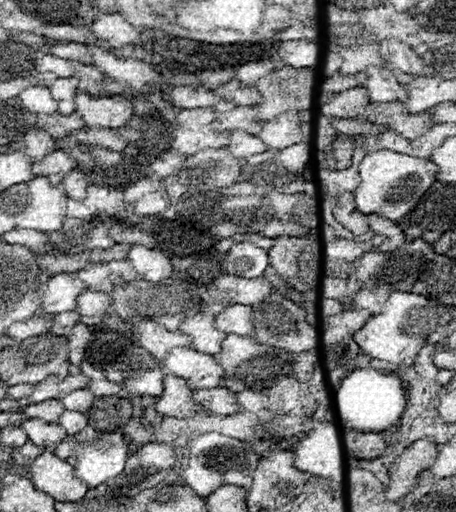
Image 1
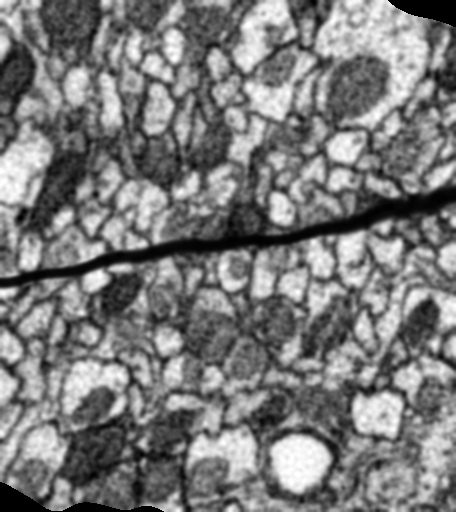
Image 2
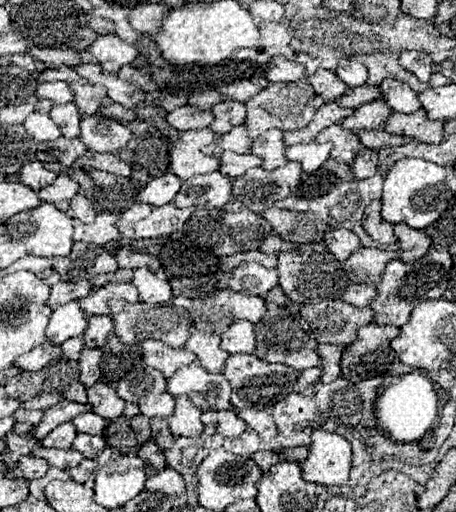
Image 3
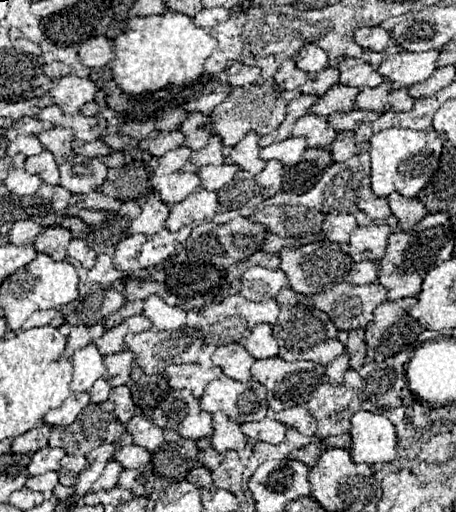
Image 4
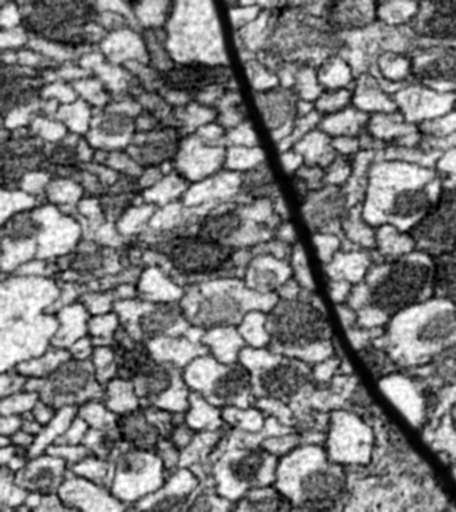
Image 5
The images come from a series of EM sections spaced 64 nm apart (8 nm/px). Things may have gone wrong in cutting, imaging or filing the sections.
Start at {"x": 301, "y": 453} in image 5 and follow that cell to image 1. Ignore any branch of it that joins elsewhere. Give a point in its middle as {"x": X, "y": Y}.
{"x": 277, "y": 482}

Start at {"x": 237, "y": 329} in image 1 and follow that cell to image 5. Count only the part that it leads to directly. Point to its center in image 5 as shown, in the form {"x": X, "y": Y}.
{"x": 253, "y": 329}

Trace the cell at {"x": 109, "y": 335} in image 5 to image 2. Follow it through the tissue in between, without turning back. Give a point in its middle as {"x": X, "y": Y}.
{"x": 340, "y": 179}

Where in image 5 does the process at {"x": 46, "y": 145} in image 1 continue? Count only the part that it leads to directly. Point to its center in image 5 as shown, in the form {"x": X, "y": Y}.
{"x": 35, "y": 182}

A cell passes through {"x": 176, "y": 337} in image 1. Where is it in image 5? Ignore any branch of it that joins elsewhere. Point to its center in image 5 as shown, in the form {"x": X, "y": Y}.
{"x": 178, "y": 350}

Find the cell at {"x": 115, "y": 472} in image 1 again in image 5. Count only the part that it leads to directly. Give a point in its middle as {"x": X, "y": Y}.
{"x": 140, "y": 474}

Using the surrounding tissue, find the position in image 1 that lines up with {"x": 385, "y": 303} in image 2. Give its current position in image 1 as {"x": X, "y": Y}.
{"x": 217, "y": 415}

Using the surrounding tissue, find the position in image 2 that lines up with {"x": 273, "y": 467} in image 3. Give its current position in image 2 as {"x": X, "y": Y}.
{"x": 404, "y": 353}

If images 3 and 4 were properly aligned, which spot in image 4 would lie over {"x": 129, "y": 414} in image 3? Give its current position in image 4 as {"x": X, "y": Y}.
{"x": 175, "y": 440}

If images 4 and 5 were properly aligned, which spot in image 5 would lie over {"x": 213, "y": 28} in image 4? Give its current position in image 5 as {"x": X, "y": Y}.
{"x": 246, "y": 25}

